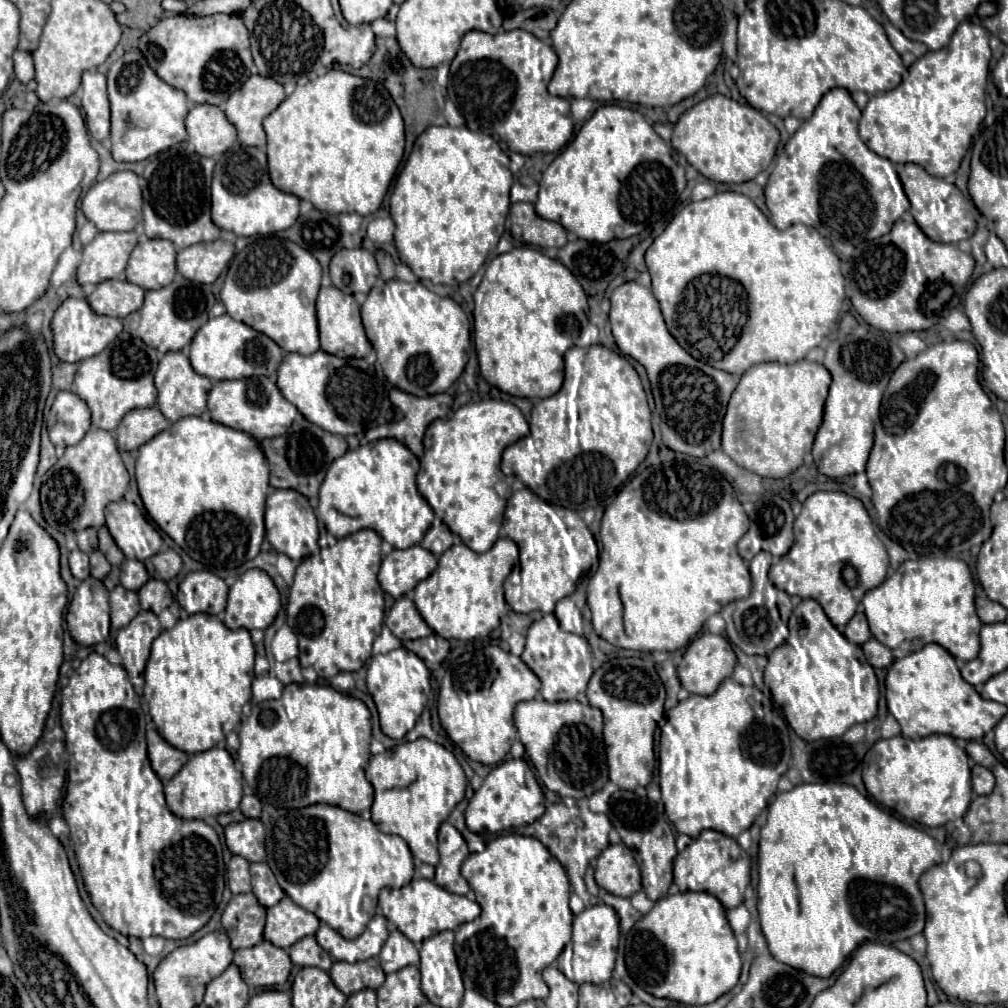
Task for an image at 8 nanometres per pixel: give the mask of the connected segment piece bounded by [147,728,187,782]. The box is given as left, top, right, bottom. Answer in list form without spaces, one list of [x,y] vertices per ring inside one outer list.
[[[153,728],[147,732],[147,756],[153,772],[163,780],[171,780],[187,762],[187,754],[167,744]]]

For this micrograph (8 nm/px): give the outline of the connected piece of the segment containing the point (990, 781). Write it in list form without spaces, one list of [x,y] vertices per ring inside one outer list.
[[[973,766],[971,776],[973,776],[973,792],[977,796],[985,796],[985,794],[989,794],[993,790],[995,776],[993,776],[993,772],[989,768],[985,768],[985,766]]]

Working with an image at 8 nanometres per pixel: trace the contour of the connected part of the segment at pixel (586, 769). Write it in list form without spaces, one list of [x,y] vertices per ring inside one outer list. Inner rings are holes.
[[[529,700],[515,706],[515,728],[543,784],[561,798],[589,798],[601,790],[607,778],[607,756],[603,744],[601,710],[577,700],[545,702]]]

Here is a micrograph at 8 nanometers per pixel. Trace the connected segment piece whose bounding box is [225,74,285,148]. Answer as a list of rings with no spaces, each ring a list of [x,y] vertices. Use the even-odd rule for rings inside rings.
[[[251,76],[237,92],[233,92],[233,96],[229,96],[227,104],[225,104],[225,116],[227,120],[235,126],[237,130],[237,138],[243,146],[257,146],[263,148],[265,146],[265,130],[263,130],[263,118],[269,116],[281,102],[285,100],[285,90],[281,84],[277,84],[275,80],[265,80],[263,76]]]

